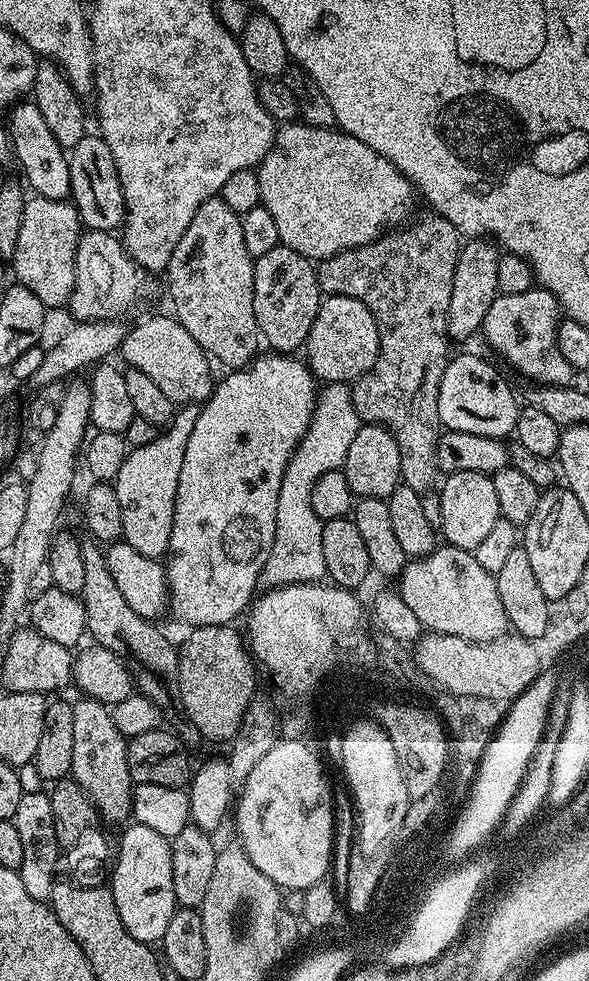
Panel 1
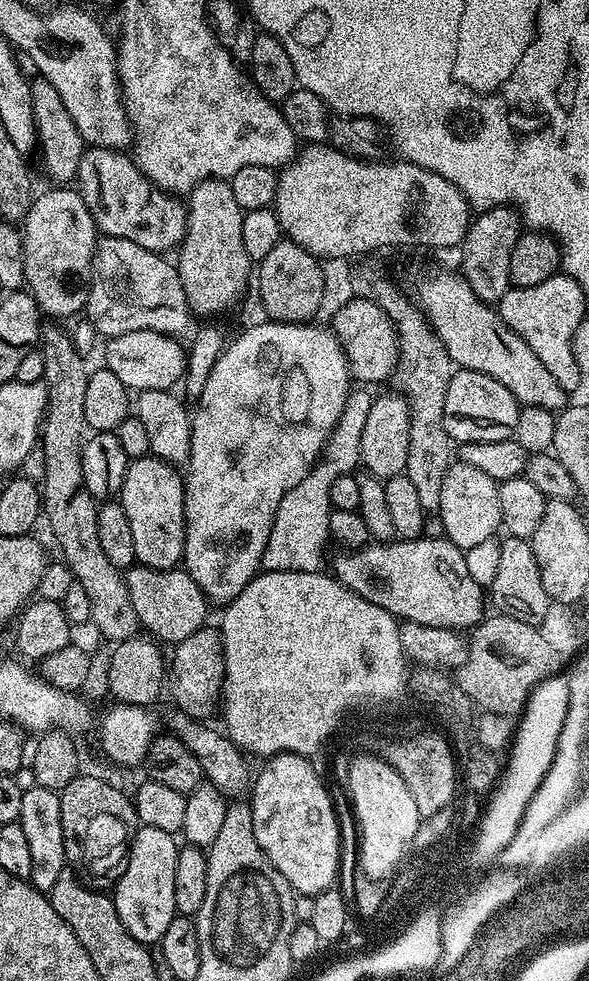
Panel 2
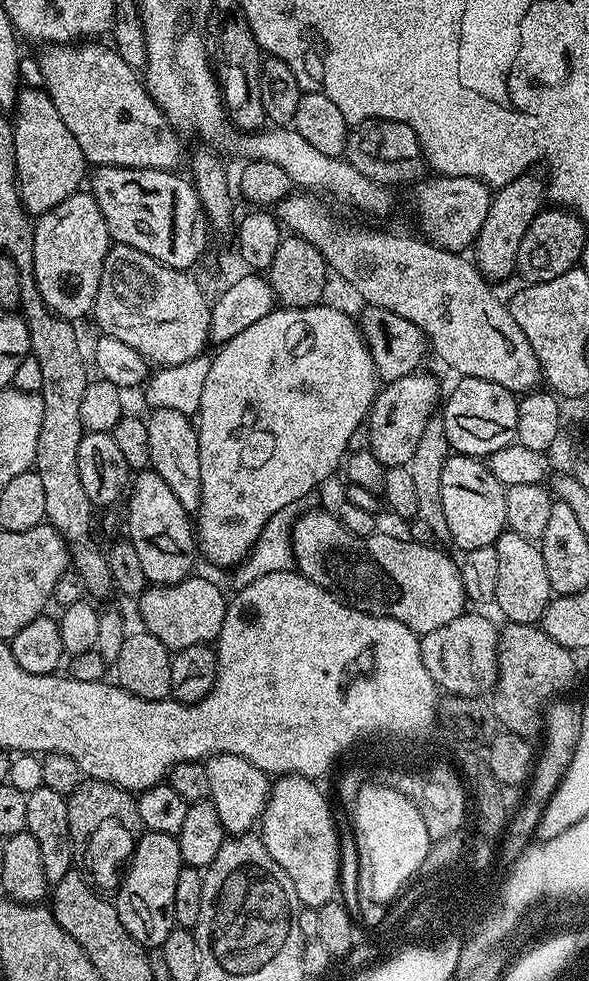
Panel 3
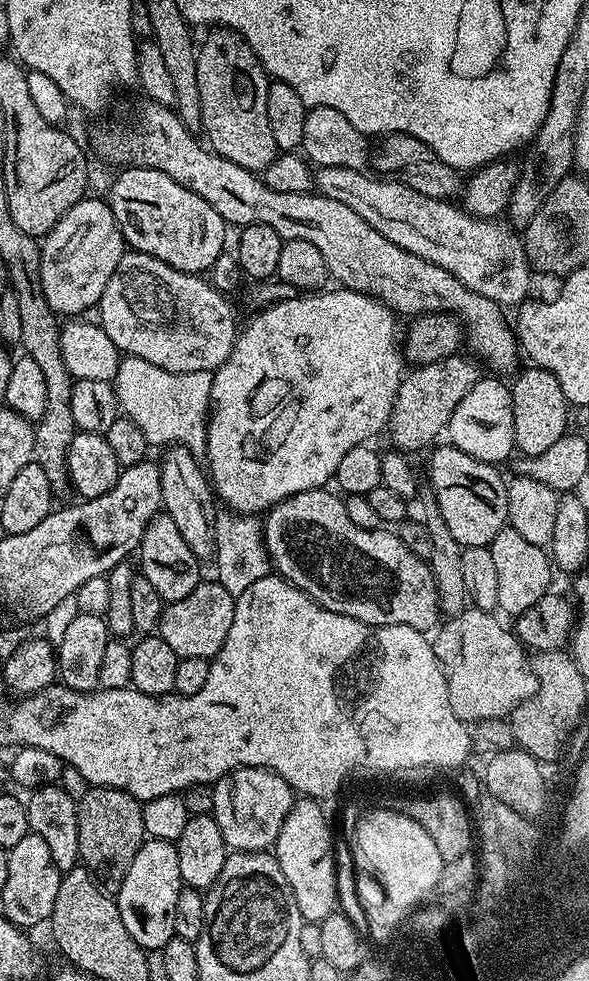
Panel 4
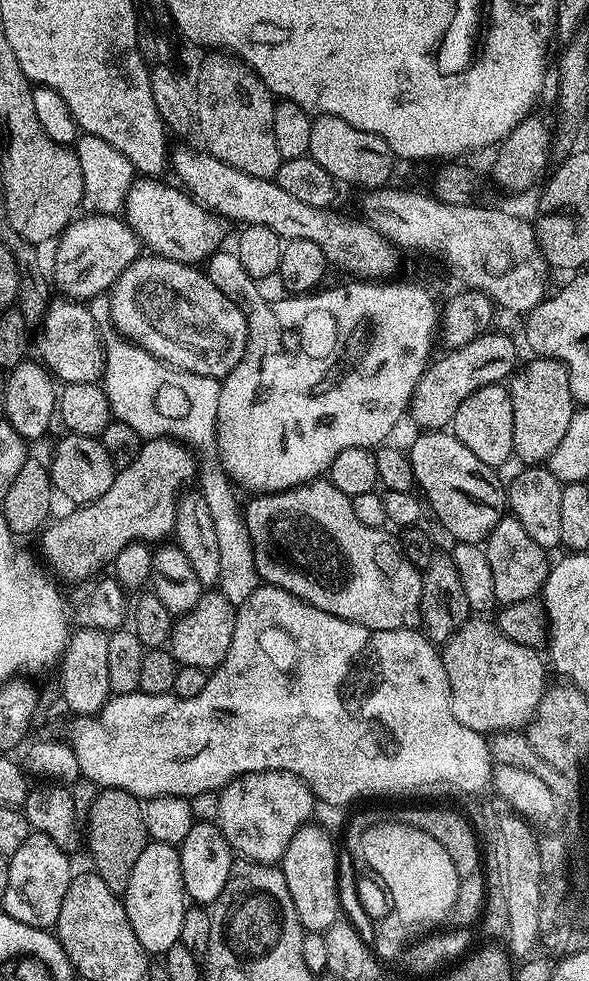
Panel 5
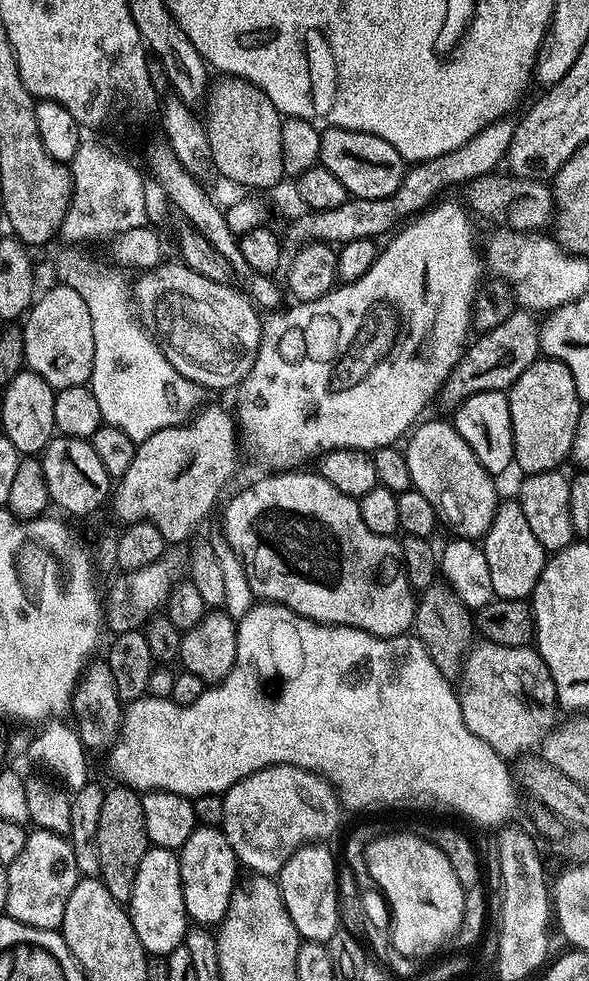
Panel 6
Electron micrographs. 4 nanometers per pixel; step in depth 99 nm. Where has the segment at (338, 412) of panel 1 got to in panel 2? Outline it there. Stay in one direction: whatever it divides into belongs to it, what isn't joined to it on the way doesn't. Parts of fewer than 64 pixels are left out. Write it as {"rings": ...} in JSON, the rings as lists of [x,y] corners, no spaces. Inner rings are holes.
{"rings":[[[349,391],[348,401],[338,418],[332,437],[324,446],[322,459],[317,462],[284,496],[284,501],[278,506],[274,526],[270,530],[270,538],[266,550],[260,559],[260,568],[266,572],[318,572],[320,563],[324,560],[324,543],[329,543],[328,527],[330,514],[333,512],[330,502],[330,486],[334,486],[334,478],[355,473],[360,464],[362,448],[362,430],[366,427],[366,414],[370,414],[374,396],[371,391]]]}

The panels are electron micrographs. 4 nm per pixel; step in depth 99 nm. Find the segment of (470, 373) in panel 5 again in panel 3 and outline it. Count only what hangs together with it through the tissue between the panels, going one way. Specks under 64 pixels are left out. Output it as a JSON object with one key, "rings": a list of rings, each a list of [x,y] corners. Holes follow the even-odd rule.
{"rings":[[[413,374],[406,378],[387,381],[377,391],[376,401],[368,412],[366,421],[366,444],[384,464],[385,469],[405,467],[414,458],[414,450],[418,450],[418,442],[422,432],[426,430],[426,422],[433,419],[435,410],[442,400],[440,388],[432,376]]]}

